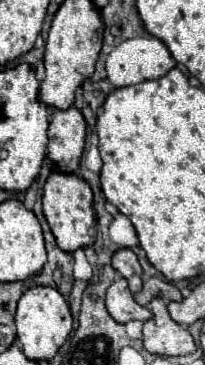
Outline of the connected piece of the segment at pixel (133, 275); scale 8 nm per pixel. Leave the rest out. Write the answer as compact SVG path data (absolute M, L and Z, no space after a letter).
M130 249L116 251L114 257L112 257L112 267L122 277L126 277L132 293L138 293L142 289L142 267L140 267L138 257L134 255L134 251L130 251Z

